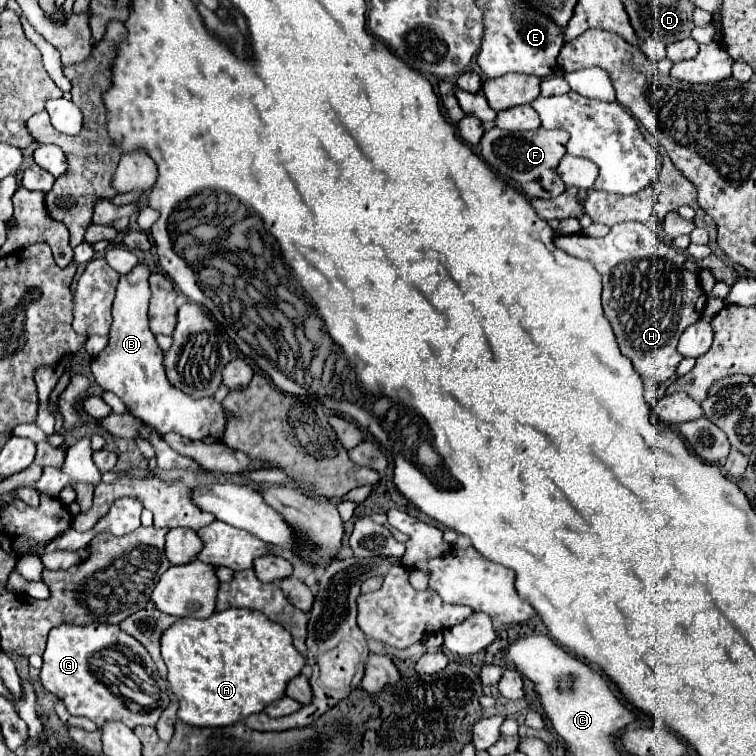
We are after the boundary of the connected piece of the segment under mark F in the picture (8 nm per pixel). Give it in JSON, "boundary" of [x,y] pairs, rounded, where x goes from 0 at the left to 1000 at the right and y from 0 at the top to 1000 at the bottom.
{"boundary":[[[652,168],[636,181],[636,208],[647,216],[647,221],[655,229],[684,242],[700,263],[710,263],[710,261],[729,263],[747,253],[747,245],[742,234],[737,231],[737,218],[742,208],[747,205],[750,187],[753,187],[753,176],[747,176],[745,171],[726,173],[726,171],[713,168],[708,173],[676,176],[676,173]]]}

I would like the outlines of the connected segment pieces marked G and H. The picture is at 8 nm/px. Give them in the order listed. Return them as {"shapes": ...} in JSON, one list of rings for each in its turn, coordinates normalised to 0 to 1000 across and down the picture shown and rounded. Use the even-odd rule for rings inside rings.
{"shapes":[[[[120,824],[112,829],[104,827],[78,827],[70,835],[65,835],[65,845],[62,845],[62,858],[57,864],[57,882],[54,882],[54,903],[62,914],[67,914],[70,919],[75,919],[89,940],[94,946],[110,946],[118,948],[128,962],[134,962],[139,954],[160,954],[168,962],[179,964],[181,959],[197,959],[205,962],[205,956],[213,948],[213,935],[194,940],[194,943],[176,943],[171,940],[163,927],[155,925],[155,919],[149,919],[134,901],[126,898],[126,893],[118,885],[118,872],[142,856],[152,856],[152,853],[165,853],[173,861],[179,861],[179,866],[184,866],[192,877],[194,890],[210,901],[213,914],[221,914],[221,906],[216,898],[210,898],[210,890],[205,885],[205,877],[200,872],[200,866],[194,864],[194,858],[179,848],[173,840],[168,840],[165,835],[157,832],[157,827],[139,827],[139,824]]],[[[843,292],[816,295],[800,313],[737,311],[734,324],[790,353],[798,372],[800,419],[813,438],[821,467],[835,475],[840,491],[861,507],[893,499],[893,488],[901,480],[896,451],[927,419],[935,401],[925,364],[906,353],[909,337]]]]}

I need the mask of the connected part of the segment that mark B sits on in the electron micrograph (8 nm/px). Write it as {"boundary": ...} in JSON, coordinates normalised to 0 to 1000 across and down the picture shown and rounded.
{"boundary":[[[181,351],[173,361],[163,364],[155,380],[155,393],[149,398],[149,430],[147,430],[147,440],[144,440],[144,456],[120,478],[120,496],[128,504],[128,509],[139,517],[152,520],[165,536],[171,536],[173,546],[189,557],[194,557],[197,562],[202,562],[210,573],[237,573],[247,581],[263,581],[271,586],[284,586],[292,583],[290,578],[298,570],[298,546],[292,533],[287,533],[282,525],[276,528],[253,528],[245,520],[239,520],[237,515],[226,512],[221,499],[218,499],[218,488],[216,488],[216,472],[213,472],[213,462],[205,451],[205,443],[197,435],[197,425],[194,425],[194,403],[197,403],[197,356],[194,351]]]}

